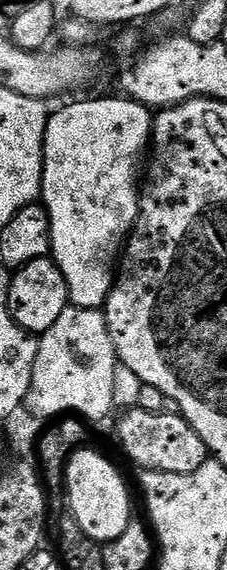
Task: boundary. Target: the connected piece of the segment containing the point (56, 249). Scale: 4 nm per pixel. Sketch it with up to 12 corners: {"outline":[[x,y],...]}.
{"outline":[[77,100],[41,200],[75,308],[104,309],[141,213],[154,113]]}

